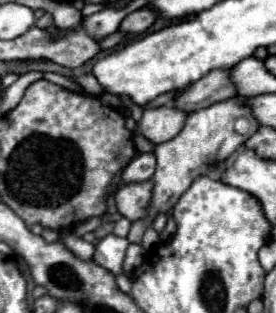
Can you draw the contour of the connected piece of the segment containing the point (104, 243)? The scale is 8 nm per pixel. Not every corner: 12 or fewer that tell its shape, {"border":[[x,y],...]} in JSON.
{"border":[[108,234],[100,240],[94,260],[112,274],[122,269],[127,238]]}

